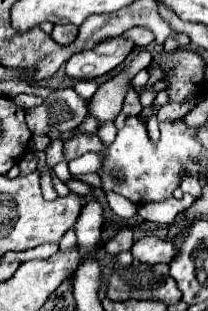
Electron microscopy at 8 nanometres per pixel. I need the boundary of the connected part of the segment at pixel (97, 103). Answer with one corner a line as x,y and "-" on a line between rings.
149,49
137,51
137,55
131,59
131,63
121,69
117,75
107,79
105,83
99,85
97,93
89,101
89,117
95,117
99,121
97,137
103,145
111,145
117,137
117,127
115,127
115,117
121,113
121,105
125,99
125,93
131,87
133,77
145,69
151,61
153,53

